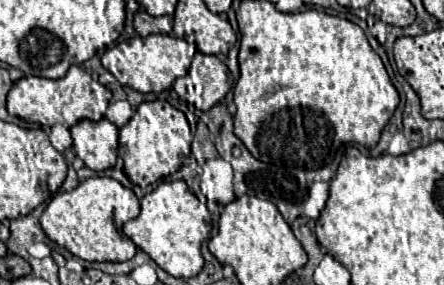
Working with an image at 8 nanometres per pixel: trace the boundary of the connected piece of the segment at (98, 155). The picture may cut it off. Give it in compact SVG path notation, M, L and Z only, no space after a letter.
M106 117L100 121L80 119L70 127L74 153L94 171L104 171L116 165L118 157L118 127Z

